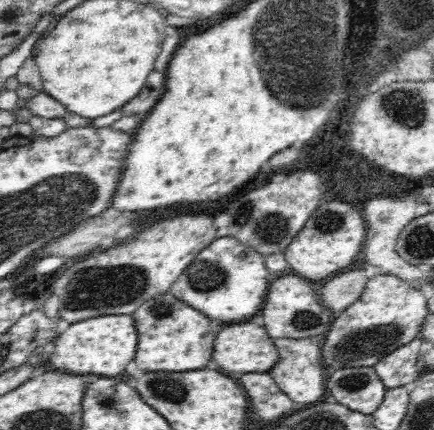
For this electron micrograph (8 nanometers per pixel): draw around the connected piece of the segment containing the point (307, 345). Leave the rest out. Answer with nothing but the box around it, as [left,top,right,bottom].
[268,338,329,407]

